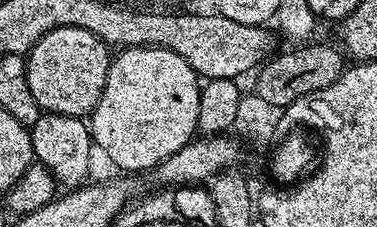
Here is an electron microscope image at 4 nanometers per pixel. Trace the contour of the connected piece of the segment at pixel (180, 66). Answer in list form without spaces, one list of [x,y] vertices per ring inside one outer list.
[[[129,46],[117,54],[120,55],[111,59],[104,91],[90,115],[92,140],[99,153],[101,150],[120,169],[117,171],[151,171],[197,137],[198,100],[202,82],[194,68],[190,68],[190,64],[186,64],[178,52],[170,52],[163,46]]]

